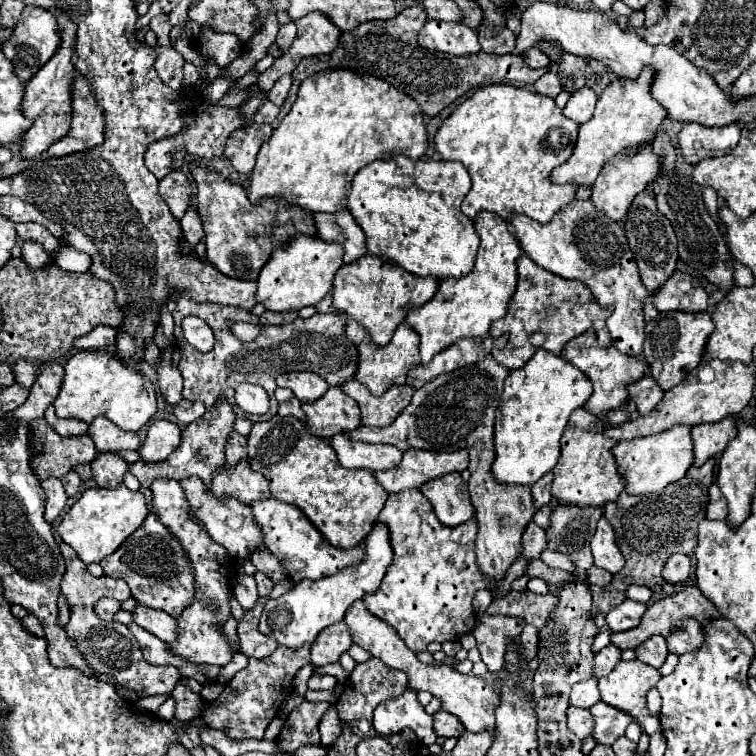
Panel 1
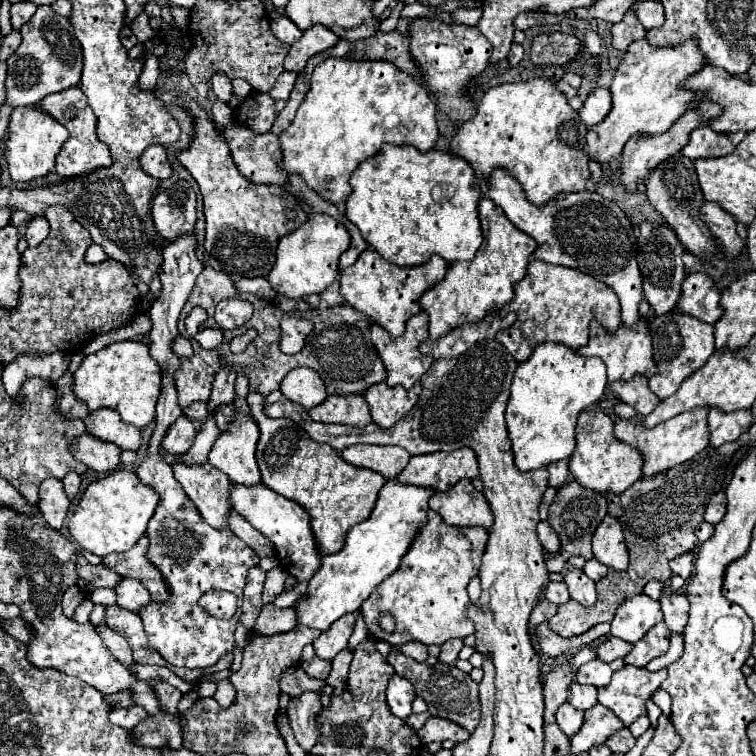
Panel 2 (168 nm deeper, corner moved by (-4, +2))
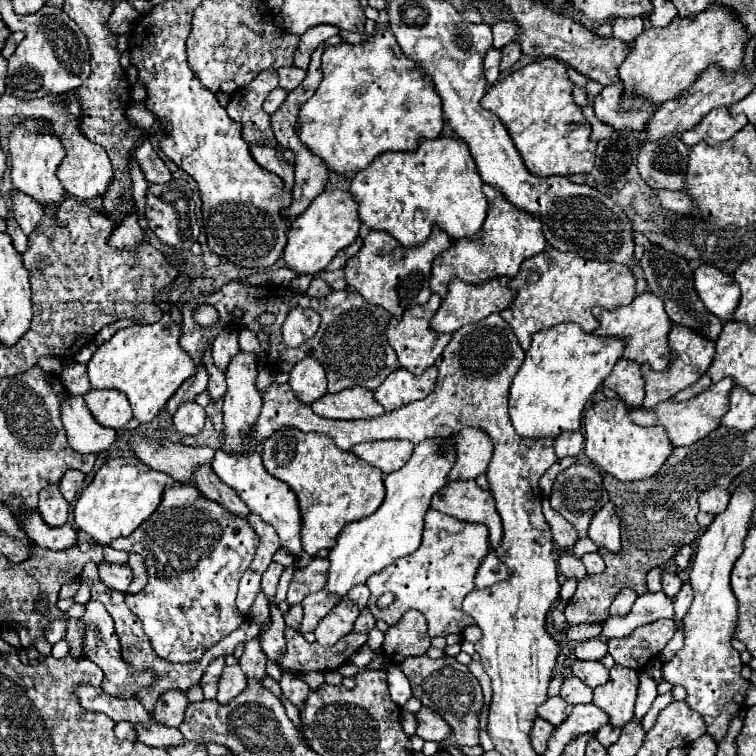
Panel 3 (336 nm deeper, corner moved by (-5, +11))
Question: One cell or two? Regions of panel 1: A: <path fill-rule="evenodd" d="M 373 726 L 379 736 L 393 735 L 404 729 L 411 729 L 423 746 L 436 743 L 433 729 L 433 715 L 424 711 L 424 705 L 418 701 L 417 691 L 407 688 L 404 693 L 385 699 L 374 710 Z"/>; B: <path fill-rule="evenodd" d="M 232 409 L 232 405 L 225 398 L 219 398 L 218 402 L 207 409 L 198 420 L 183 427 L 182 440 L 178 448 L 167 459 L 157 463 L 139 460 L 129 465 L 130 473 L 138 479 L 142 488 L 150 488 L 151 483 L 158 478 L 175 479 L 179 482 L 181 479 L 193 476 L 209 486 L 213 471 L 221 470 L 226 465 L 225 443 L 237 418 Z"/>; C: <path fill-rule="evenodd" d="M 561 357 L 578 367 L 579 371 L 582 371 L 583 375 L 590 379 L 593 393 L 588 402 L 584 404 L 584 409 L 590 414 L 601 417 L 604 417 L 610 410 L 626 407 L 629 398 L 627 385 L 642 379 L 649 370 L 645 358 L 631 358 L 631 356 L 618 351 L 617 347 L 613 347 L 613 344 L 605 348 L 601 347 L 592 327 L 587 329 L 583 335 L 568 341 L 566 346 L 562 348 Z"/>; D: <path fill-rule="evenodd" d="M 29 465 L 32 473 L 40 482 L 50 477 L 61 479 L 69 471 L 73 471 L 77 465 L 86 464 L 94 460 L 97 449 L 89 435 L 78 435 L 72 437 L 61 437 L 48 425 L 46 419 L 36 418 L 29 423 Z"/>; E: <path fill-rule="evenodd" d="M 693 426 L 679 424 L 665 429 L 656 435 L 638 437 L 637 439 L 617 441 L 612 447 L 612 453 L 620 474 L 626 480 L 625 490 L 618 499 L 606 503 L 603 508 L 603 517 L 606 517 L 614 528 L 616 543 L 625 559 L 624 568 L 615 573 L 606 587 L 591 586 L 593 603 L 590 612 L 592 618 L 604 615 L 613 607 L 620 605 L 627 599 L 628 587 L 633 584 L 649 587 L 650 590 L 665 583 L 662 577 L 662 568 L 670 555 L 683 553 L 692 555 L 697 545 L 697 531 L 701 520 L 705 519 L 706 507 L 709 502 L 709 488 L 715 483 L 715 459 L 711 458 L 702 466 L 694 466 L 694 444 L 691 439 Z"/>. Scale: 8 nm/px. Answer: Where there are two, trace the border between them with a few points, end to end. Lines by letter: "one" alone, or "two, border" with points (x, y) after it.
A: one
B: one
C: one
D: one
E: two, border (692, 464), (680, 478), (671, 482), (660, 491), (639, 494), (624, 492)

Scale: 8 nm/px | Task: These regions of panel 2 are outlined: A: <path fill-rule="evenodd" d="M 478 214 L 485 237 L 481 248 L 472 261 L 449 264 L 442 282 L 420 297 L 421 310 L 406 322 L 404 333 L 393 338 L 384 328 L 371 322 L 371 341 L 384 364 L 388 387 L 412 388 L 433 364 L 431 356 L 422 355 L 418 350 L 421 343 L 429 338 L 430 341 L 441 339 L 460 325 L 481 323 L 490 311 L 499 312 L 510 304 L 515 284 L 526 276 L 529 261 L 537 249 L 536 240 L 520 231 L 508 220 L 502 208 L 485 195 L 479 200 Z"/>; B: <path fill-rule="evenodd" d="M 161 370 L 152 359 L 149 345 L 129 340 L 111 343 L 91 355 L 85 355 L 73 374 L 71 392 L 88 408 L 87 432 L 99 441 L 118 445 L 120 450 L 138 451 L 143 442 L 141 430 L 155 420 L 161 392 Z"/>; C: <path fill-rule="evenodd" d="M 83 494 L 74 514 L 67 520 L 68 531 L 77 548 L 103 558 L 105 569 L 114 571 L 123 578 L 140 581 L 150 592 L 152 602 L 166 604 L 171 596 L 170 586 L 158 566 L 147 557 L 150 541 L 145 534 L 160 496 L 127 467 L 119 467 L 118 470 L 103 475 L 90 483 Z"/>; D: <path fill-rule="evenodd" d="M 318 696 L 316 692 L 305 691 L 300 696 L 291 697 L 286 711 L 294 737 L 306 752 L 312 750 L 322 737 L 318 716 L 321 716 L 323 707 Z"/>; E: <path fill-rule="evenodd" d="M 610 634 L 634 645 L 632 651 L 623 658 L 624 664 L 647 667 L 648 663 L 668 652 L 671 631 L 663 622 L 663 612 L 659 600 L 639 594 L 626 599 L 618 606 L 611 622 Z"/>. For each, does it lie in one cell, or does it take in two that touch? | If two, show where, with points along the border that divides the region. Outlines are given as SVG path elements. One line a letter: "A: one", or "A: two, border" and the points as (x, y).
A: two, border (421, 310), (428, 317), (429, 337)
B: two, border (89, 412), (107, 407), (113, 409), (126, 422), (141, 429)
C: two, border (144, 533), (130, 548), (121, 552), (110, 553), (103, 558)
D: one
E: two, border (662, 622), (654, 624), (633, 644)

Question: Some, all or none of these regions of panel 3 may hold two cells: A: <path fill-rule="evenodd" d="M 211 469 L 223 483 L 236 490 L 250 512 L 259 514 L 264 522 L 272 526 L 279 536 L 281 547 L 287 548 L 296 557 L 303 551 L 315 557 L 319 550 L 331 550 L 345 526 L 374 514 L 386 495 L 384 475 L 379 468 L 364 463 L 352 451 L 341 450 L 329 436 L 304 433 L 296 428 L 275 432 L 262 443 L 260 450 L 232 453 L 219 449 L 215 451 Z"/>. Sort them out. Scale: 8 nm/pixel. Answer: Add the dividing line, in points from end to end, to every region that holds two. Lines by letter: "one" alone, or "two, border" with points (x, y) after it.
A: two, border (260, 449), (264, 467), (284, 481), (296, 495), (300, 515), (300, 546), (304, 550)

